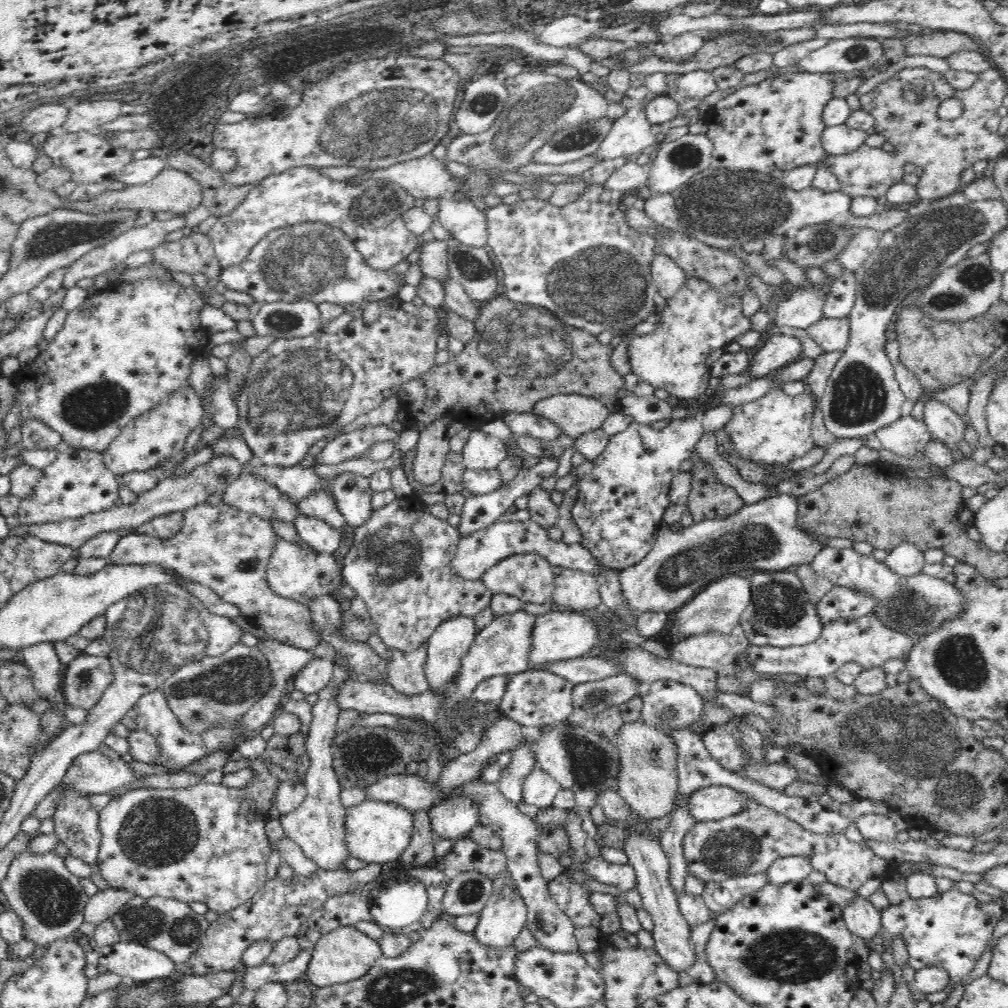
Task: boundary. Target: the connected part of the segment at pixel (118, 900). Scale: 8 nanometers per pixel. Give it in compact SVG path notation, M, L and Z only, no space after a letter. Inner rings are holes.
M112 887L103 891L99 890L96 894L89 896L83 910L84 922L98 925L110 920L133 896L134 894L127 890Z

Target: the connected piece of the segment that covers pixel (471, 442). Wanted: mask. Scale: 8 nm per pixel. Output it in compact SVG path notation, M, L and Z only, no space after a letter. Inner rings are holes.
M480 429L471 431L462 453L465 468L470 470L497 468L509 456L502 440Z

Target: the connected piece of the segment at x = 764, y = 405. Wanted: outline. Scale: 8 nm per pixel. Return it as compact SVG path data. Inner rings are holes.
M776 388L762 398L736 405L724 429L742 458L763 466L776 463L784 465L814 448L811 431L814 408L814 395L808 390L798 396L790 396L781 388Z

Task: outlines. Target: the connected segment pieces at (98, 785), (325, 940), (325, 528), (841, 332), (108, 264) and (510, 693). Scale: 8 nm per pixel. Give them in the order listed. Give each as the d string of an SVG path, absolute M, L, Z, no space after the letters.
M92 752L78 756L72 762L63 782L64 791L78 795L106 794L116 788L130 788L142 780L124 760L112 760L102 753Z
M355 926L335 928L322 935L316 943L306 972L308 982L317 988L362 978L382 955L379 942L360 932Z
M298 514L294 525L301 540L320 553L332 554L340 544L340 532L318 518Z
M848 317L822 318L804 330L821 346L823 352L843 352L849 341L850 325Z
M184 216L172 217L169 220L158 220L155 218L144 226L132 227L132 229L106 242L106 244L94 248L91 252L88 252L88 254L80 255L80 257L75 258L73 264L67 268L63 287L65 289L70 289L74 287L78 281L84 278L94 279L104 274L104 272L109 272L116 268L117 265L123 265L130 254L139 251L151 252L156 246L160 246L160 244L166 240L167 234L183 229L184 227L186 227Z
M530 668L526 671L508 674L508 686L499 703L499 712L508 716L522 727L550 726L565 723L573 714L573 683L548 670Z

